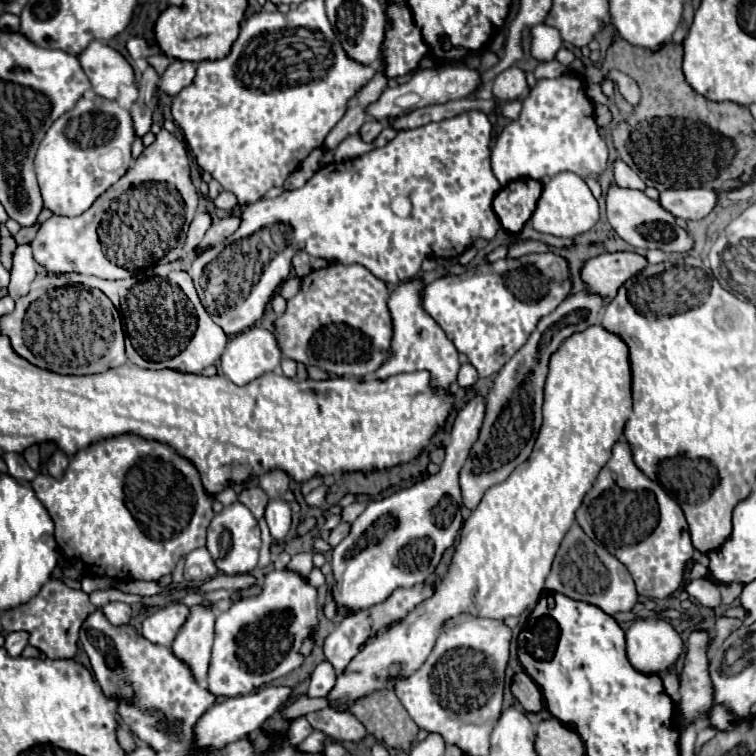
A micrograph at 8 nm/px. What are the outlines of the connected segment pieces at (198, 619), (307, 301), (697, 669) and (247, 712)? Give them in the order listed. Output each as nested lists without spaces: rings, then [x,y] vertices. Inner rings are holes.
[[[195,604],[189,608],[189,618],[181,626],[179,634],[173,640],[173,654],[189,664],[193,676],[199,682],[205,682],[211,646],[213,646],[213,624],[215,608],[211,604]]]
[[[331,264],[313,270],[301,280],[299,294],[287,300],[285,314],[273,322],[283,358],[317,366],[335,376],[371,376],[389,356],[391,316],[387,296],[389,290],[385,282],[373,276],[365,266]]]
[[[693,632],[689,636],[685,666],[681,672],[681,700],[677,704],[679,726],[695,720],[713,704],[713,688],[707,674],[705,648],[709,644],[707,632]]]
[[[263,686],[257,692],[251,692],[245,696],[235,696],[235,698],[225,698],[223,702],[213,704],[195,726],[197,746],[223,748],[229,742],[249,736],[251,732],[259,730],[267,718],[281,712],[291,702],[291,696],[293,696],[293,688],[289,688],[289,686]]]

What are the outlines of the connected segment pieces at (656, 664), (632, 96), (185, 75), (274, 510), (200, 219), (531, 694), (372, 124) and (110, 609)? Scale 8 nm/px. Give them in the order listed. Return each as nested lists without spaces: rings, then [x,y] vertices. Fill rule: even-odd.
[[[637,618],[625,632],[625,640],[631,666],[643,674],[669,670],[683,650],[681,636],[661,618]]]
[[[611,70],[607,74],[606,79],[615,80],[615,82],[617,82],[619,92],[625,96],[627,102],[631,102],[633,106],[639,104],[641,94],[639,94],[639,86],[635,86],[635,80],[633,80],[633,78],[629,78],[629,76],[617,70]]]
[[[171,60],[169,68],[161,76],[159,90],[165,92],[167,96],[179,94],[183,88],[187,88],[195,78],[195,64],[193,62],[183,62],[183,60]]]
[[[269,498],[267,508],[265,508],[265,520],[269,524],[271,536],[277,542],[285,540],[289,526],[291,526],[291,506],[289,506],[289,502],[283,500],[283,498],[277,498],[277,500]]]
[[[197,214],[193,218],[193,222],[189,224],[189,230],[187,230],[187,240],[185,240],[185,250],[187,252],[193,252],[199,246],[199,242],[203,240],[209,226],[211,226],[211,216],[209,214]]]
[[[525,672],[515,674],[511,692],[519,700],[519,704],[525,708],[525,712],[539,712],[541,710],[543,694],[529,674],[525,674]]]
[[[369,120],[369,122],[365,122],[365,124],[361,126],[359,136],[361,136],[365,142],[373,142],[373,140],[375,140],[375,138],[381,134],[381,130],[383,130],[383,126],[381,126],[379,122]]]
[[[109,602],[107,606],[103,606],[103,614],[115,626],[127,624],[129,622],[129,616],[131,616],[131,606],[125,604],[125,602]]]

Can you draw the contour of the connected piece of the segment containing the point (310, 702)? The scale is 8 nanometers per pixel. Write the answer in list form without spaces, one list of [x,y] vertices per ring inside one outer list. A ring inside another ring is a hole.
[[[301,696],[301,698],[293,700],[293,704],[289,704],[283,710],[283,716],[285,718],[297,718],[301,714],[307,714],[307,712],[313,712],[313,710],[319,710],[319,708],[325,708],[325,706],[329,706],[327,698],[307,698],[307,696]]]

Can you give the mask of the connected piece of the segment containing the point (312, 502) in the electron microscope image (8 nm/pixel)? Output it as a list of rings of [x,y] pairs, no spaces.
[[[324,485],[319,486],[318,488],[311,491],[308,495],[305,496],[305,501],[310,507],[319,507],[324,505],[325,496],[327,494],[328,488]]]

